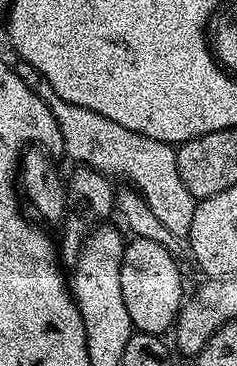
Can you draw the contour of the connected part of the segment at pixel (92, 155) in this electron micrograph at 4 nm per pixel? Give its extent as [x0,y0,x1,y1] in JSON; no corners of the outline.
[35,80,198,240]

